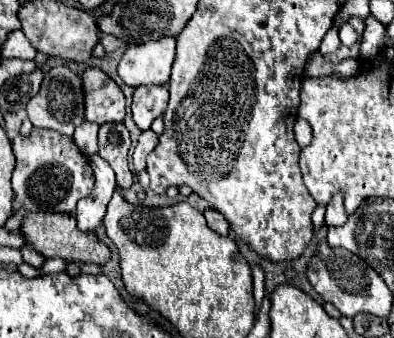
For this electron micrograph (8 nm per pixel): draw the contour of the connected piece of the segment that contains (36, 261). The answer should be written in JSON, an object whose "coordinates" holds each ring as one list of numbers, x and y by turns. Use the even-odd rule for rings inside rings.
{"coordinates":[[26,245,26,247,22,247,22,257,24,257,24,263,32,265,34,269,42,269,42,265,44,265,44,261,46,261,40,253,36,253,36,251,34,251,34,249,30,249,28,245]]}

